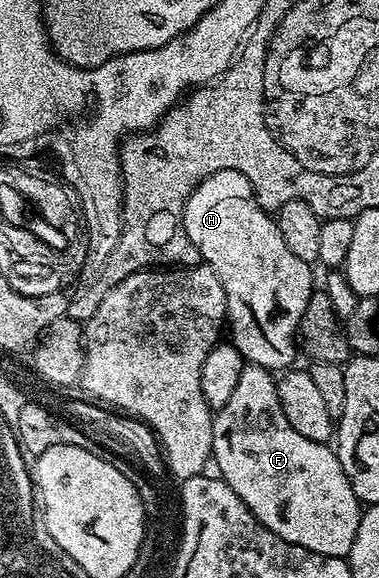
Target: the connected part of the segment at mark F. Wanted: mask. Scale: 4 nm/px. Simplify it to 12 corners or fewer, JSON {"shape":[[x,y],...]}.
{"shape":[[246,364],[213,419],[222,481],[279,539],[348,558],[357,500]]}

